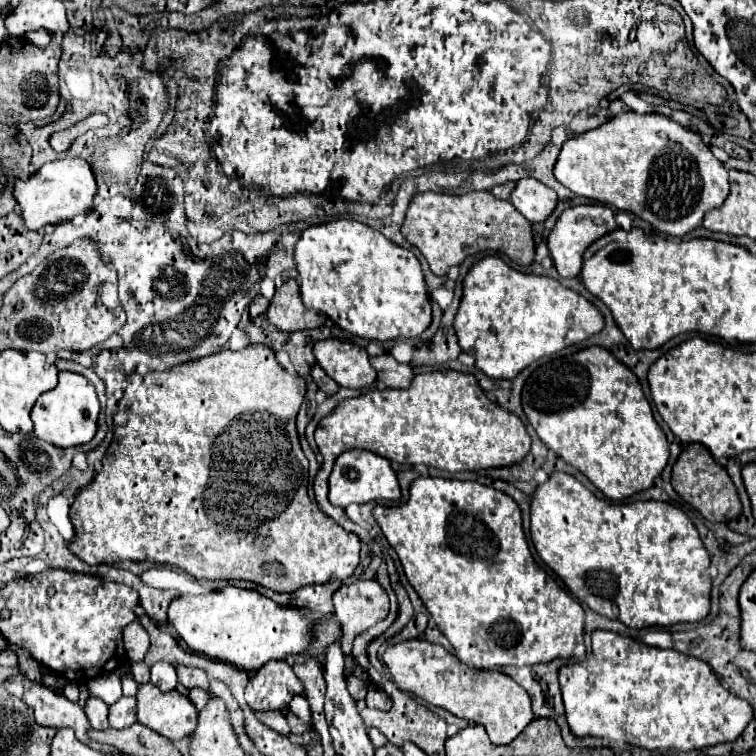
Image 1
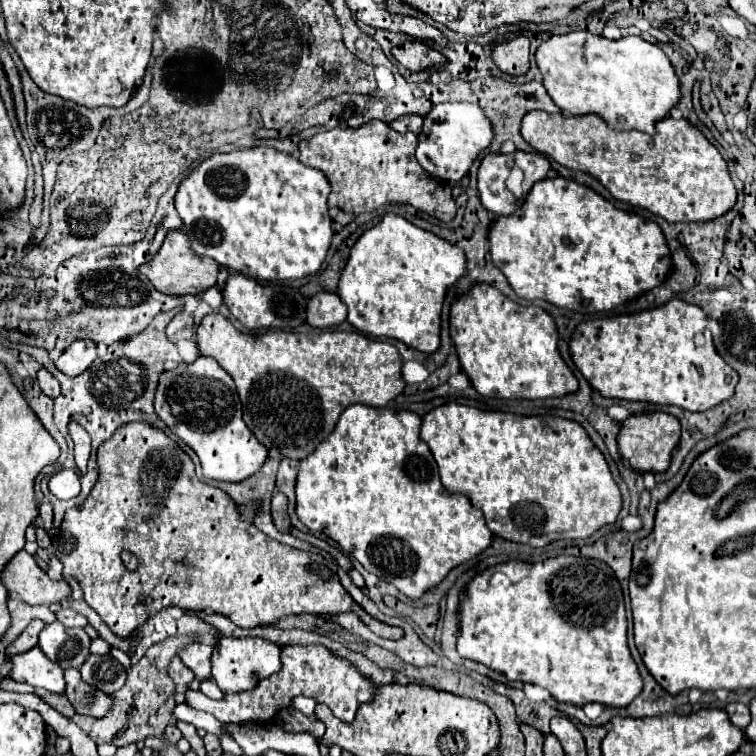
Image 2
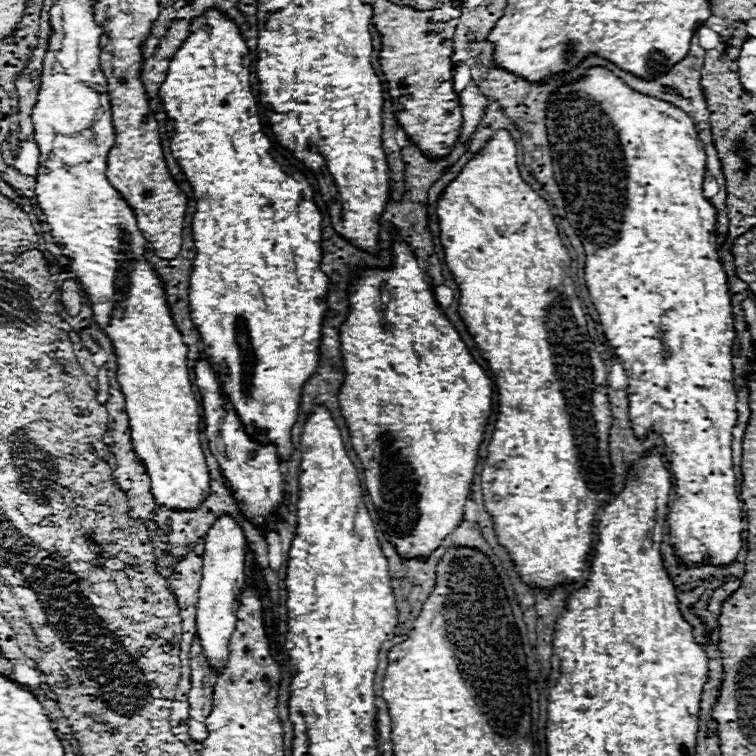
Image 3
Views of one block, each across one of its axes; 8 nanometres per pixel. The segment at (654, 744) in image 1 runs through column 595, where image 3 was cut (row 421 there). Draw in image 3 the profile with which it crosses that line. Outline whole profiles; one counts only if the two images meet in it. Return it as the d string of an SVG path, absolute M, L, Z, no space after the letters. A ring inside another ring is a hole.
M594 66L586 72L584 78L576 82L562 84L556 94L548 100L546 106L546 132L550 142L550 154L556 160L554 166L554 178L560 186L560 192L564 196L566 208L570 216L568 222L580 236L584 250L586 250L586 286L592 298L592 304L596 306L600 314L600 322L604 328L604 336L614 346L616 356L622 360L628 376L628 400L630 400L630 420L634 426L634 432L638 438L644 438L646 432L654 430L664 440L664 460L670 462L670 472L676 480L676 494L674 494L674 506L670 512L686 512L686 514L670 514L670 538L676 548L676 554L686 562L708 562L708 564L730 564L736 554L742 548L742 508L736 494L736 476L734 476L734 464L732 464L732 428L736 426L736 388L732 384L732 340L734 340L734 318L732 318L732 306L730 306L730 292L726 282L726 272L718 258L718 244L716 244L716 210L714 206L704 198L702 182L704 182L704 168L706 168L706 154L704 144L698 138L696 124L692 118L682 112L678 106L634 92L630 86L626 86L614 72L602 66Z

